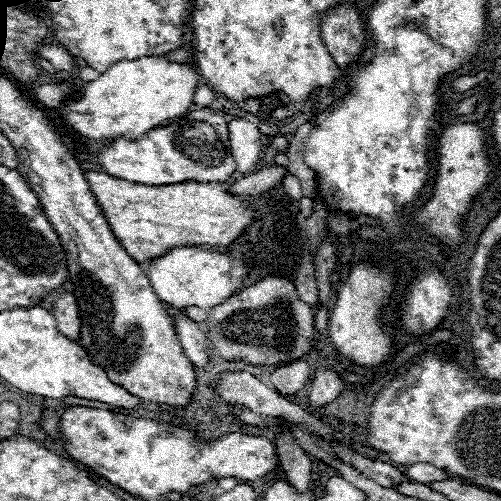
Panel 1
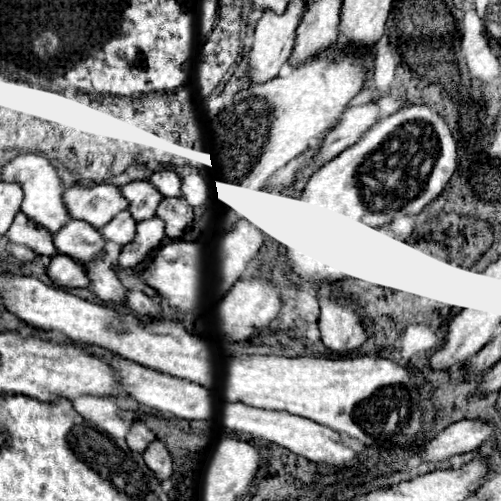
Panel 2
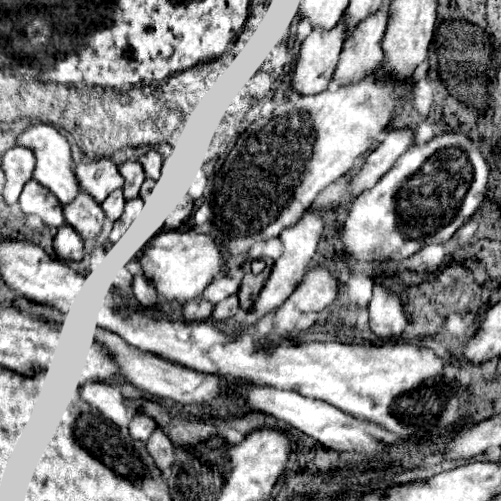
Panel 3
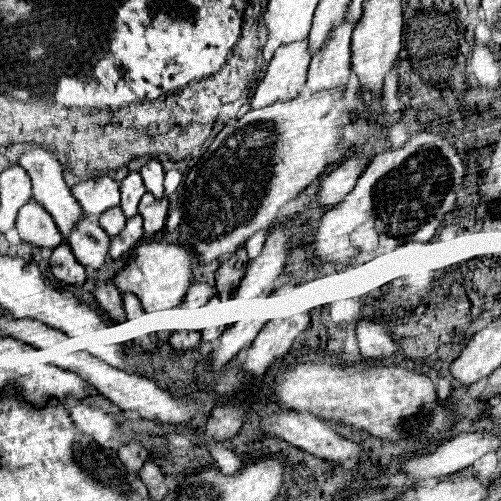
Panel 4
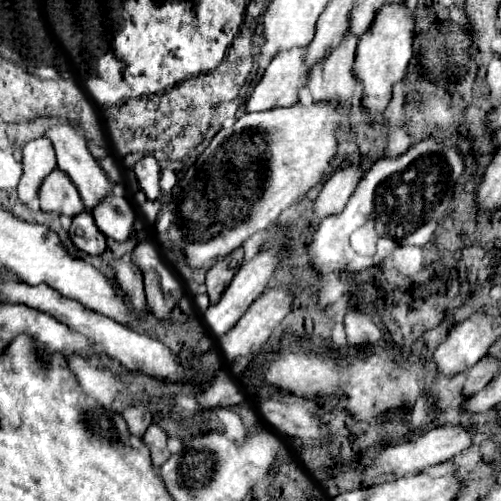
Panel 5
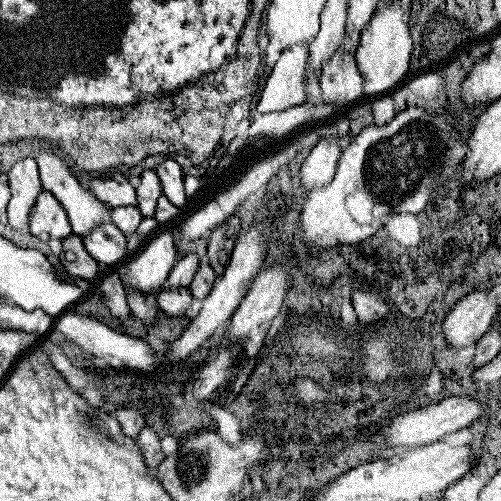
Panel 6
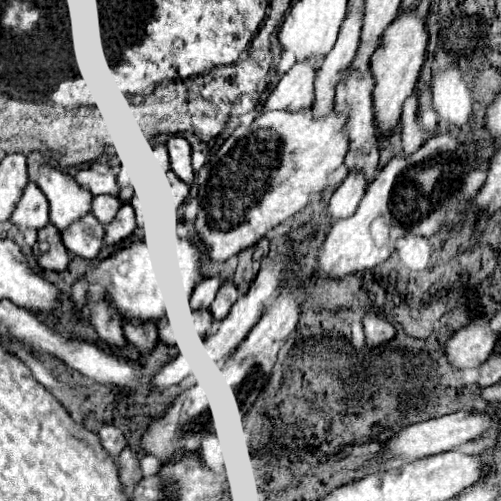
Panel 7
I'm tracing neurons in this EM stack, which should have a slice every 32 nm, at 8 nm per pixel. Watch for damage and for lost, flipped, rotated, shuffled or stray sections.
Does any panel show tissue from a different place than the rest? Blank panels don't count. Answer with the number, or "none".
1

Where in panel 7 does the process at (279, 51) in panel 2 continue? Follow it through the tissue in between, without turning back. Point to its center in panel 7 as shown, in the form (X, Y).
(295, 93)

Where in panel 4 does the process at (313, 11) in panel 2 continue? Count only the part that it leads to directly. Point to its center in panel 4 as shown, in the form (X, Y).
(330, 69)

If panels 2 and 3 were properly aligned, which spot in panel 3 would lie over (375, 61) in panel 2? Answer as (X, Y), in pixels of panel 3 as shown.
(417, 83)

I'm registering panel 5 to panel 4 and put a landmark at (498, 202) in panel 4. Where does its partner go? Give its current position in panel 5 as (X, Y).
(500, 205)

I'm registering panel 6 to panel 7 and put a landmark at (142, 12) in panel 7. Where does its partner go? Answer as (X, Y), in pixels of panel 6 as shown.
(120, 18)

